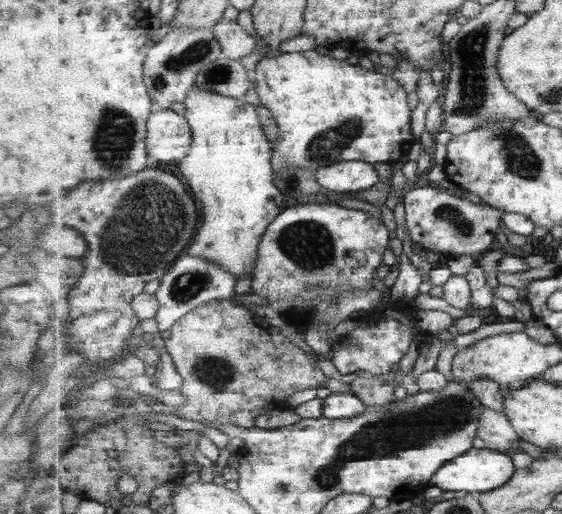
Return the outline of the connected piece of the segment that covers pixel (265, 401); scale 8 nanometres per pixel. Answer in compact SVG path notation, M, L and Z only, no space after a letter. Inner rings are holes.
M216 299L194 308L178 320L170 331L170 337L165 340L166 348L184 378L184 385L179 392L186 397L186 402L174 407L172 413L186 420L252 428L256 426L256 418L260 414L288 408L288 396L306 388L325 386L329 379L308 352L294 346L290 338L277 327L271 326L264 318L244 308L244 305L238 306L232 299Z

